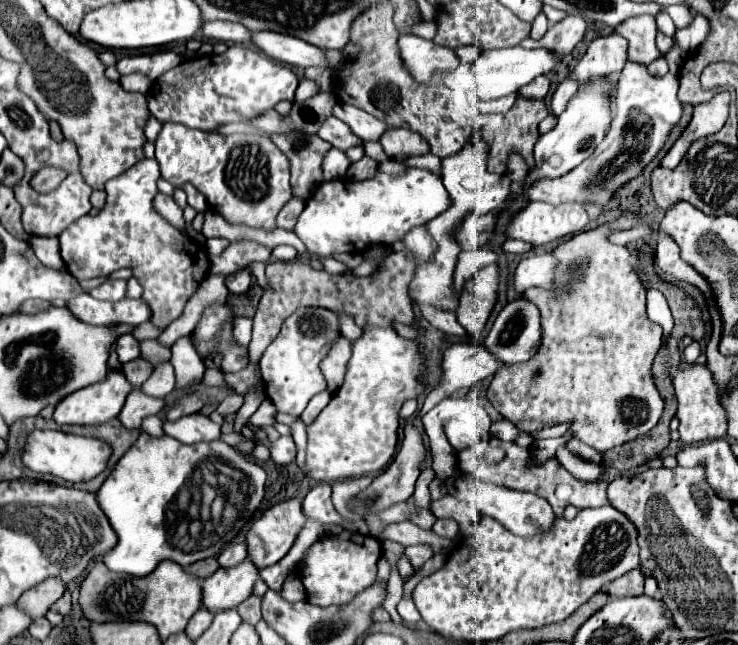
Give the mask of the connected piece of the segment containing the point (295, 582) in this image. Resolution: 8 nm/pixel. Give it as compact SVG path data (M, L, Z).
M292 572L286 582L282 584L282 590L280 590L280 596L286 600L286 602L300 602L306 598L306 590L300 582L300 578Z

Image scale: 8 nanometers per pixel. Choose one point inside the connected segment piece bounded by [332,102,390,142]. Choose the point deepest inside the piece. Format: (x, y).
(367, 127)

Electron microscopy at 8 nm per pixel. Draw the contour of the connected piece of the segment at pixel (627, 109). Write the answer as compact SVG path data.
M628 62L620 74L616 84L616 114L606 132L602 144L594 150L590 158L586 158L578 168L568 174L538 182L530 192L530 200L542 200L548 204L600 204L606 206L612 196L630 180L642 174L642 170L656 158L668 140L670 132L678 124L682 116L682 104L678 100L679 78L674 74L666 74L662 78L654 78L646 72L646 66Z

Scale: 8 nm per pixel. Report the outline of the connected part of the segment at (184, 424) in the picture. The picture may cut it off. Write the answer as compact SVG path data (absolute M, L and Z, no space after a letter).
M190 414L190 416L182 416L176 422L164 422L164 434L172 436L184 444L194 444L194 442L210 442L220 438L220 424L212 422L208 416L204 414Z

